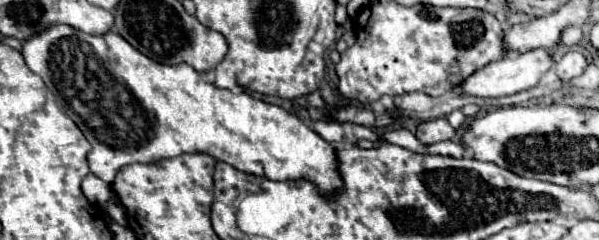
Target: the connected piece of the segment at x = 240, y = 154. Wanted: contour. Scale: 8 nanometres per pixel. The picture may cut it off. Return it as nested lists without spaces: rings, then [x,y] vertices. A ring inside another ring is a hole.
[[[68,25],[48,27],[44,33],[24,41],[22,55],[32,73],[40,75],[46,87],[64,105],[66,115],[80,127],[92,149],[88,153],[90,171],[106,183],[114,181],[120,167],[130,163],[152,163],[158,159],[178,157],[182,153],[206,153],[224,161],[238,171],[264,177],[270,181],[306,179],[316,185],[322,197],[336,195],[344,181],[338,173],[336,149],[304,125],[296,115],[278,105],[264,103],[248,93],[232,93],[206,83],[190,65],[162,65],[136,51],[118,33],[88,35]]]

